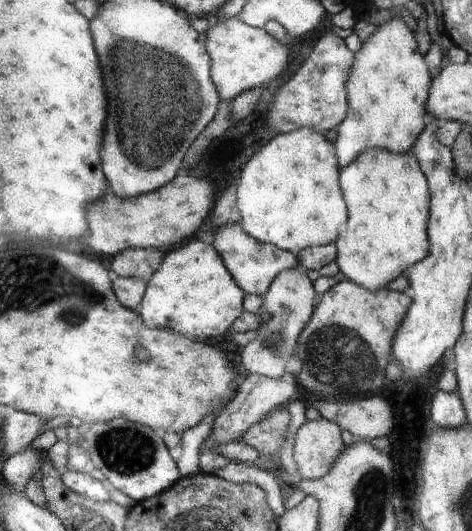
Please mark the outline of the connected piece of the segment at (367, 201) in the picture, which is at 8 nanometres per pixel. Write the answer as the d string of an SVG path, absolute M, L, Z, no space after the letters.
M367 148L339 169L339 185L349 219L336 239L335 261L346 279L375 291L429 255L430 189L414 155Z

